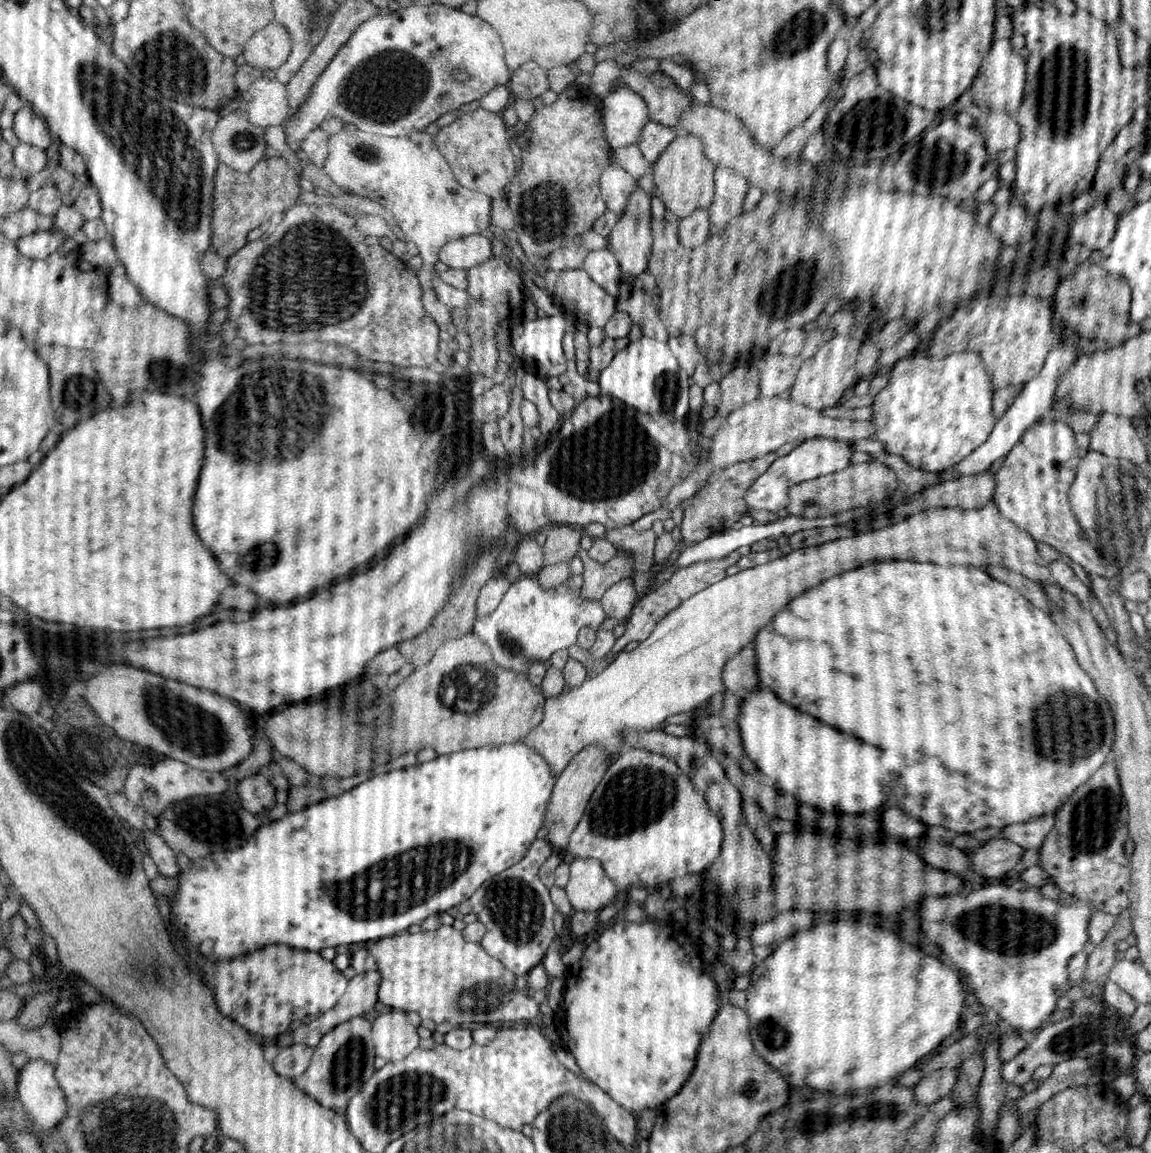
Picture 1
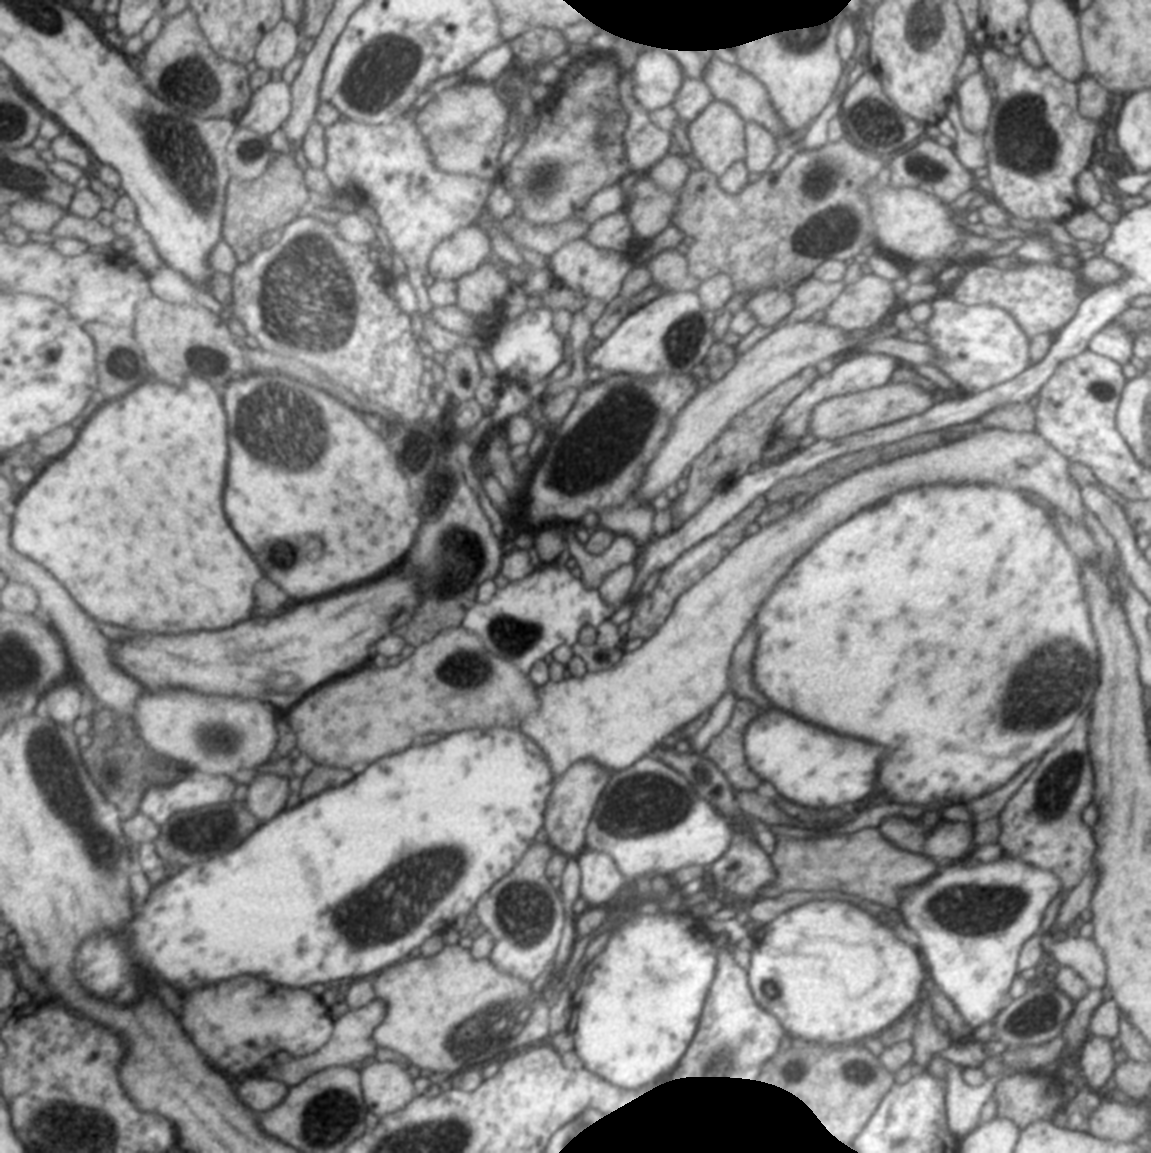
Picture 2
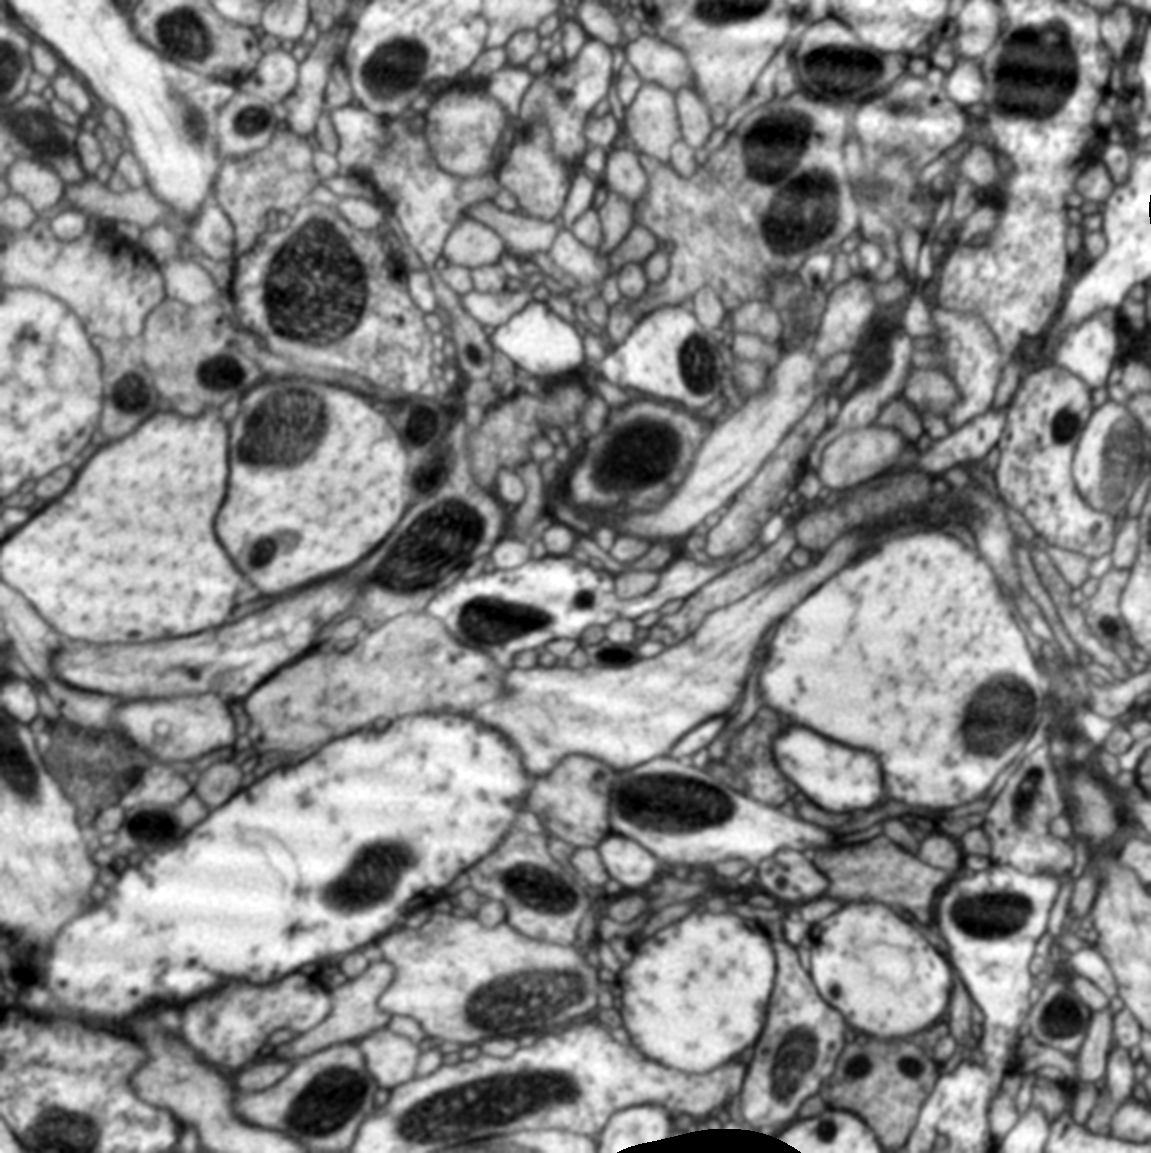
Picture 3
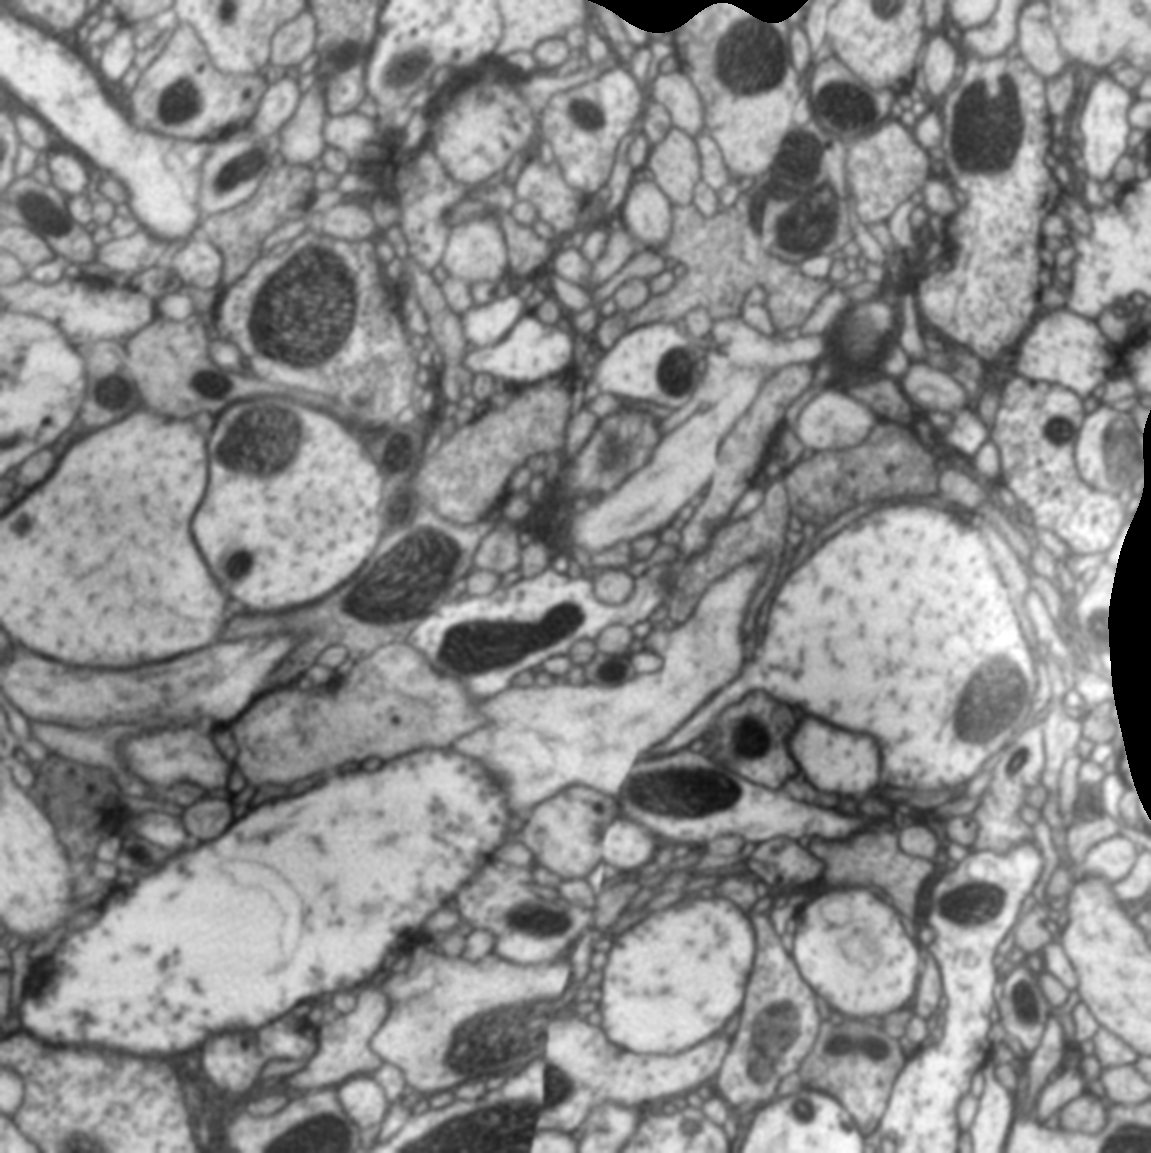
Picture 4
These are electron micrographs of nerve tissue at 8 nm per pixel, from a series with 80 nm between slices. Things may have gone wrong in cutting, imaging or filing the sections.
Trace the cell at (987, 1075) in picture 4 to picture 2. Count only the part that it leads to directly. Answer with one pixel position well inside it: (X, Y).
(987, 1147)

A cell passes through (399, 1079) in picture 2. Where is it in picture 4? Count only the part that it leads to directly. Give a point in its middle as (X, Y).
(363, 1099)

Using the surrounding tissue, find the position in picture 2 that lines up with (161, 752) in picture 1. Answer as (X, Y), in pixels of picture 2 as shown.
(185, 765)

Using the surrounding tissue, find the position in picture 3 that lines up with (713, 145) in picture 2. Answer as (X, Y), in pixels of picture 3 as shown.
(653, 127)

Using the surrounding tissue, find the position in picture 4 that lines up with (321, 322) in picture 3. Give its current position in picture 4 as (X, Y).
(308, 342)

